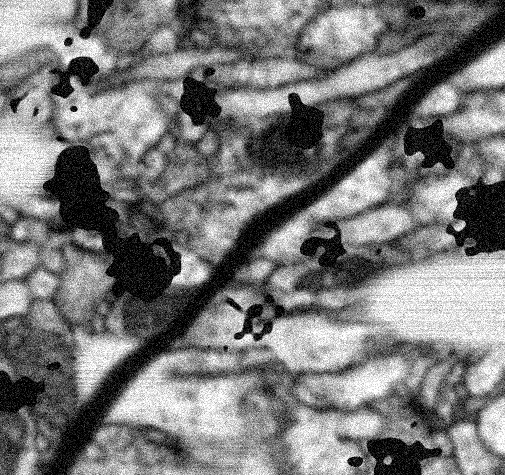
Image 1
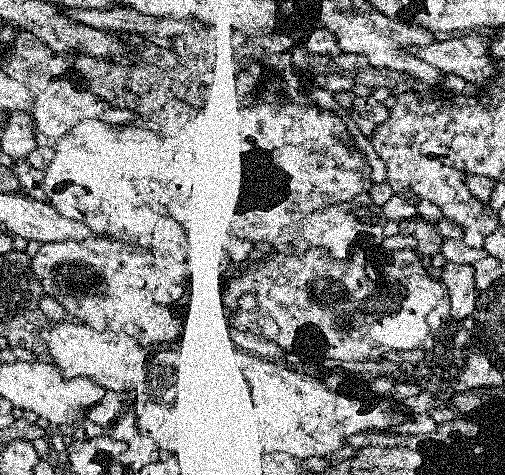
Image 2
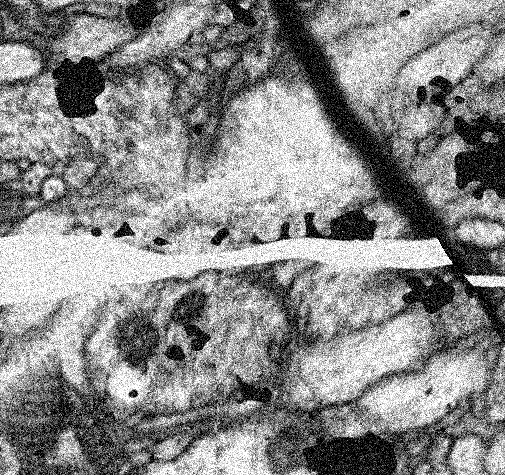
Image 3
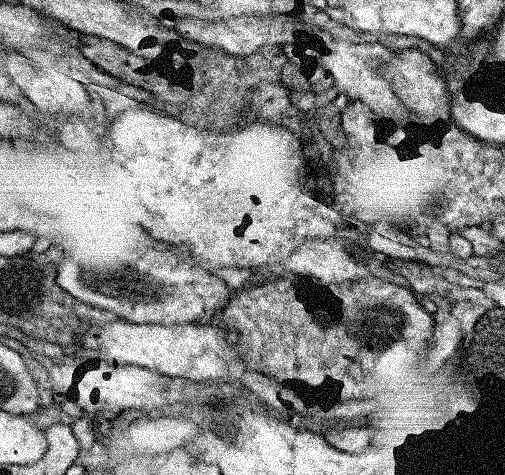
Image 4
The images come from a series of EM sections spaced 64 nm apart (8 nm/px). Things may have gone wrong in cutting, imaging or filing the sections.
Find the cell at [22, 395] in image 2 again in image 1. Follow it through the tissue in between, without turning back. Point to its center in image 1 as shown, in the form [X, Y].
[352, 389]

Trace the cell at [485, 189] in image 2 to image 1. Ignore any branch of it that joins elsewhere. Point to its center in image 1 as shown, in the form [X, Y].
[14, 259]

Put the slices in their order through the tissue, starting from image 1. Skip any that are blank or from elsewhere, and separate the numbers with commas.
1, 4, 3, 2

